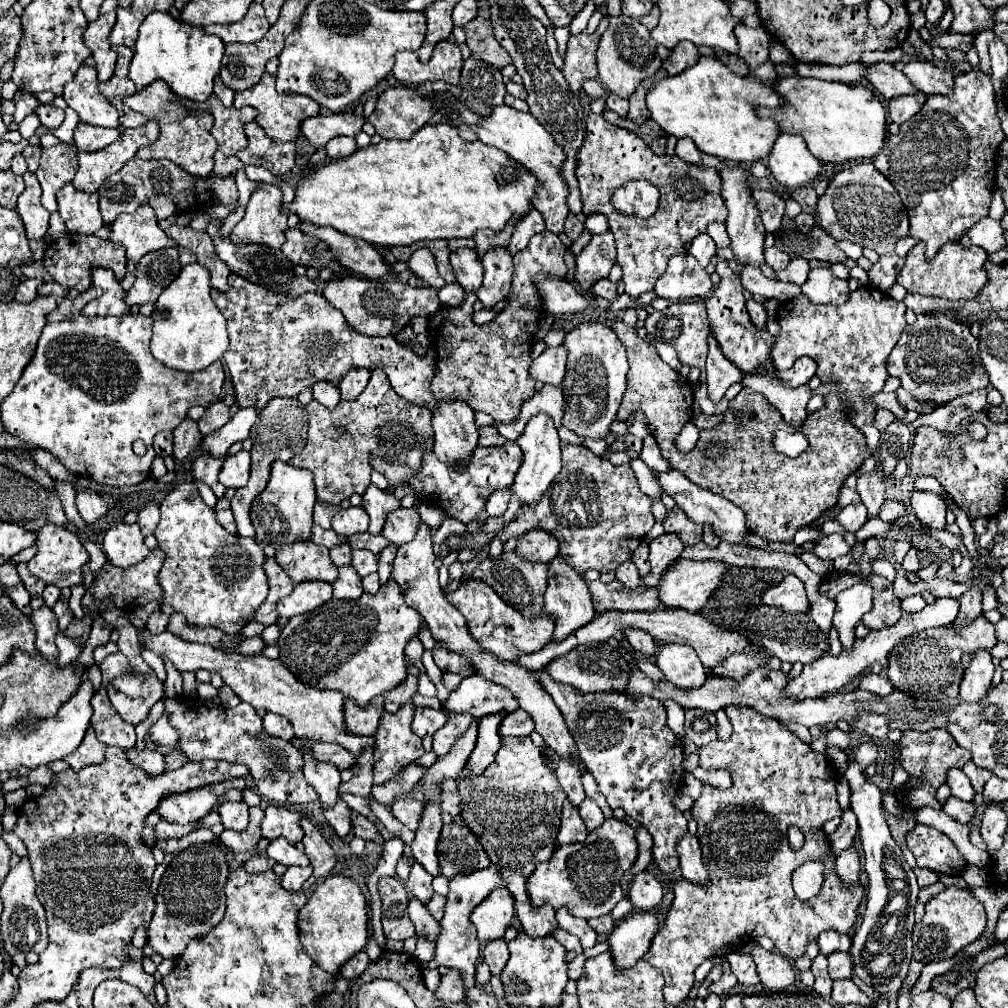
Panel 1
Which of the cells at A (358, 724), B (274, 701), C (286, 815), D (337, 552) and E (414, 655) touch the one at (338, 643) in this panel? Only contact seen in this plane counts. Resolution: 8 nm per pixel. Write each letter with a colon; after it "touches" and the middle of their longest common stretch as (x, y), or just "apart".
A: touches (363, 704)
B: touches (306, 683)
C: apart
D: apart
E: touches (406, 645)

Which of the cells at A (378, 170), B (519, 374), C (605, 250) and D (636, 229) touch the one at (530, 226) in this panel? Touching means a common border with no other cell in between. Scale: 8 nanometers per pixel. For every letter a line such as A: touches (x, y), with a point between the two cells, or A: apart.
A: touches (526, 215)
B: touches (529, 242)
C: apart
D: apart

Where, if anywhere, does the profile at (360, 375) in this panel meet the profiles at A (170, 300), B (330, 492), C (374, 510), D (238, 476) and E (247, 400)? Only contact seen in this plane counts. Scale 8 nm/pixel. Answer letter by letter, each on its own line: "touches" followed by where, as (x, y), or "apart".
A: apart
B: touches (361, 392)
C: apart
D: apart
E: touches (352, 370)

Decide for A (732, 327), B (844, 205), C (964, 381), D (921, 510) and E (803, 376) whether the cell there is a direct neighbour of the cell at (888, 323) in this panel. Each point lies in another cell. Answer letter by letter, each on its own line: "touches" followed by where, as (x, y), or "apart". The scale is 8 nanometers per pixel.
A: touches (770, 356)
B: touches (878, 289)
C: touches (891, 352)
D: apart
E: touches (797, 360)

